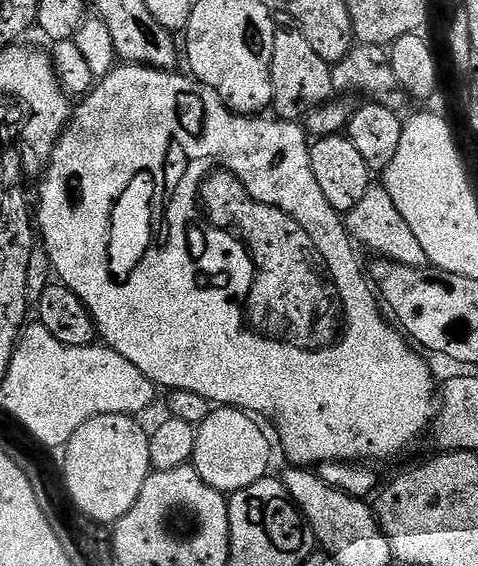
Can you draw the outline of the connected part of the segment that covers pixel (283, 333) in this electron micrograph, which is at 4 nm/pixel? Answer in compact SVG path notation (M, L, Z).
M120 64L105 78L99 79L95 83L96 87L85 96L84 103L81 106L79 103L75 107L72 121L64 129L64 135L58 140L52 158L48 161L46 171L43 173L44 184L40 188L40 206L38 202L34 210L34 218L38 223L38 236L52 262L55 277L63 285L70 287L74 296L78 296L78 300L82 300L82 304L86 304L90 316L96 322L96 332L102 339L103 345L109 346L111 350L122 356L126 356L126 360L130 360L130 364L134 364L134 368L138 368L138 372L145 374L150 381L156 383L157 387L164 389L165 386L165 391L168 392L174 390L198 392L198 396L202 396L208 403L215 404L217 407L234 406L237 410L243 410L253 416L259 416L261 419L272 418L273 424L276 425L277 435L275 434L275 437L278 442L278 437L280 437L280 442L284 445L284 454L289 458L288 462L293 467L316 468L321 464L377 464L376 462L384 462L387 458L398 457L407 446L414 445L423 436L424 429L426 429L426 434L429 427L433 425L438 414L438 382L436 386L435 380L432 379L432 370L428 367L427 362L429 359L423 353L417 352L413 343L386 317L385 311L366 277L365 267L363 270L359 260L356 259L357 247L349 235L345 219L333 208L330 200L326 200L325 194L322 193L322 187L318 185L318 180L314 180L314 168L310 168L312 148L307 129L299 121L286 122L275 116L236 114L220 99L218 92L206 88L206 84L197 82L187 73L184 73L185 75L180 73L170 70L155 70L153 66Z

